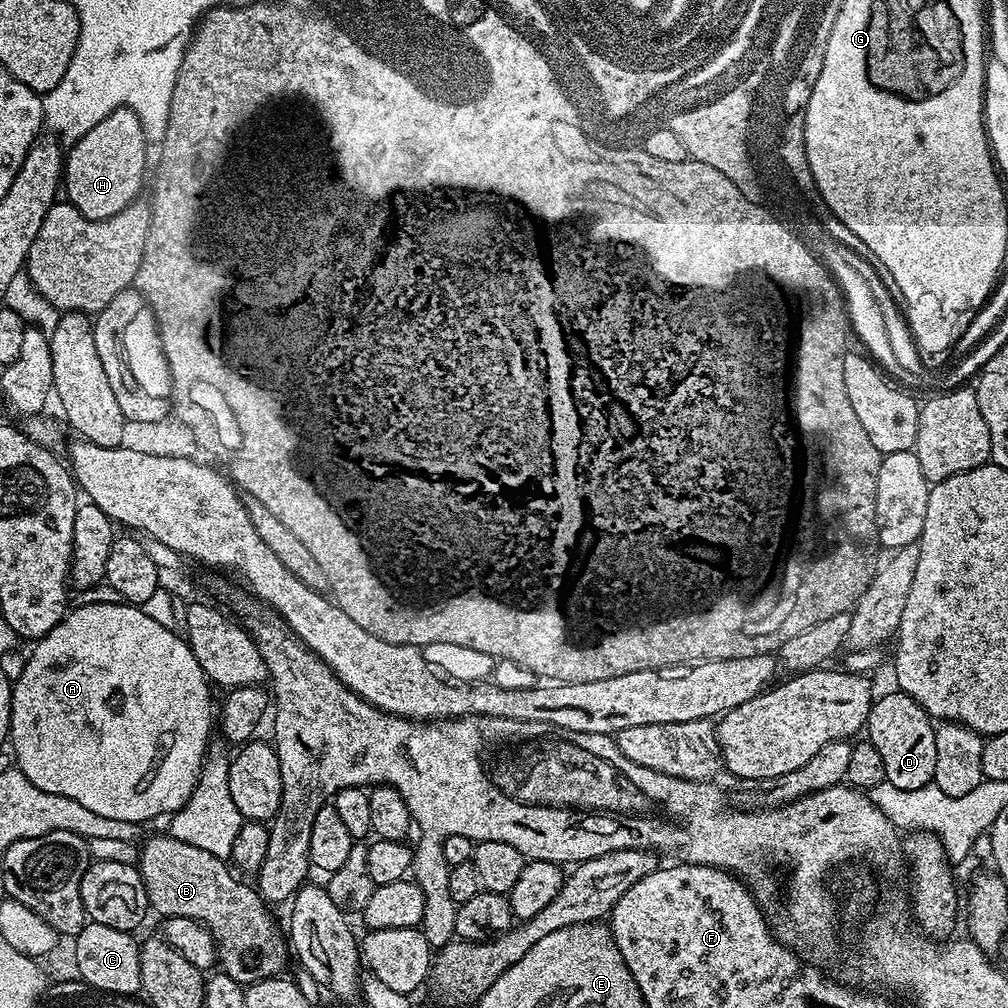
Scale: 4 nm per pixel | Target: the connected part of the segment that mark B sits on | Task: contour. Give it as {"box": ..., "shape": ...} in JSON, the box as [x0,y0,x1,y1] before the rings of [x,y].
{"box":[138,835,290,985],"shape":[[[172,835],[152,836],[139,849],[138,867],[140,877],[146,886],[148,906],[160,918],[177,916],[178,918],[194,918],[199,920],[216,940],[216,954],[219,967],[234,982],[250,985],[271,976],[281,975],[290,960],[290,944],[285,933],[276,925],[271,916],[269,905],[261,898],[259,891],[251,883],[243,884],[241,877],[225,861],[210,854],[209,850],[200,850],[188,842],[179,841]]]}

